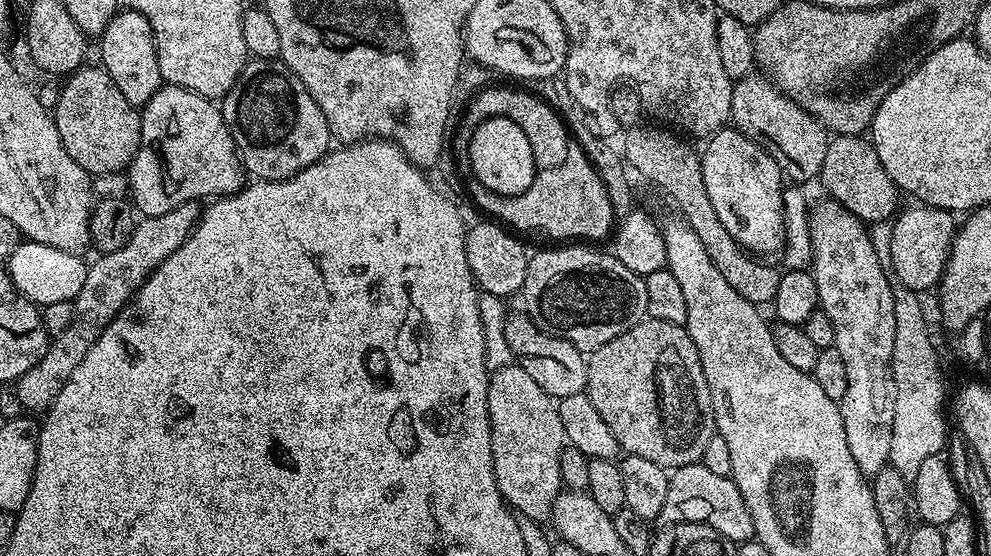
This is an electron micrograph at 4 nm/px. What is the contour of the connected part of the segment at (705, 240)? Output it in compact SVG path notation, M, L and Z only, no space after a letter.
M650 122L631 125L622 136L624 142L622 151L625 163L658 187L662 188L675 202L680 210L679 215L691 226L691 229L702 241L703 249L709 254L721 271L723 278L730 286L752 304L769 305L777 294L781 271L778 268L758 262L740 247L735 238L726 230L726 226L718 219L718 214L711 205L710 196L706 193L705 182L702 179L699 153L692 150L675 131Z

